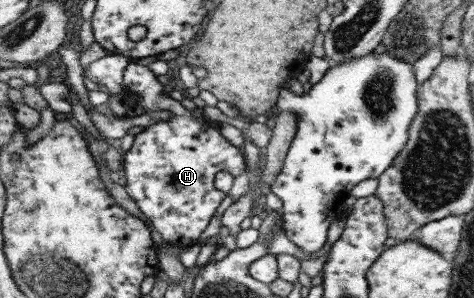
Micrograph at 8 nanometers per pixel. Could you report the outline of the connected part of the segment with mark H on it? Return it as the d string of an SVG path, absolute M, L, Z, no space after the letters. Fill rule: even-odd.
M129 61L127 63L127 66L125 67L125 70L122 74L122 87L124 90L124 98L127 99L129 102L133 101L133 104L129 105L138 105L143 109L144 113L149 113L149 111L157 111L157 109L161 109L161 111L169 111L171 113L171 117L164 122L159 120L158 122L151 123L151 125L147 125L143 128L142 131L135 134L133 136L133 142L130 146L130 148L123 153L121 164L123 166L123 173L125 177L125 184L124 189L127 192L127 195L135 202L135 205L137 205L137 209L143 214L143 216L151 222L151 225L155 228L155 231L159 233L159 237L163 241L165 241L167 244L170 244L171 246L175 246L178 248L182 248L185 246L189 246L197 241L197 237L199 237L199 233L207 227L207 223L209 223L209 220L214 215L215 210L217 209L217 206L219 205L219 202L226 196L225 193L215 189L214 186L212 186L212 181L215 179L215 173L219 171L224 171L225 173L230 173L232 177L237 177L238 175L241 175L243 172L247 171L246 162L244 160L243 155L241 154L241 150L227 142L219 132L220 124L218 122L211 121L210 119L207 121L199 121L193 118L193 115L187 110L186 108L183 108L183 105L179 101L176 101L175 99L172 99L168 93L166 93L163 90L163 86L161 83L159 83L156 79L156 76L149 71L148 67L144 67L143 65L138 65L135 61Z

